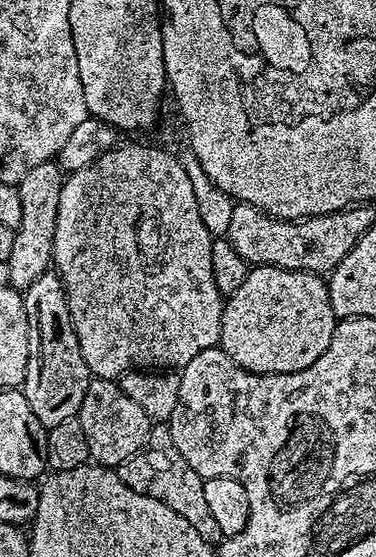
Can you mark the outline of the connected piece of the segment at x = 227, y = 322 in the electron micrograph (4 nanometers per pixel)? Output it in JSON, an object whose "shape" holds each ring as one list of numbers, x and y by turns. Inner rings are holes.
{"shape":[[253,267,250,270,247,281,243,281,243,286,224,300,221,309,221,342,219,346,222,351,227,353,227,357,231,357,231,361,235,361,235,365,239,365,256,375,295,373,296,371,302,371,311,365,315,365,315,361,319,361,319,357,323,357,327,345,331,345,333,330,336,329,338,322,337,314,331,309,328,282,322,276,312,275,310,271,288,271,287,269,279,269,278,267]]}

